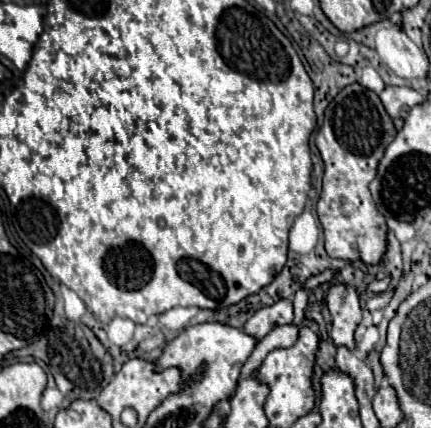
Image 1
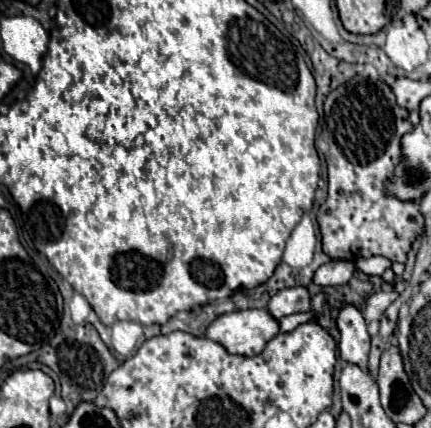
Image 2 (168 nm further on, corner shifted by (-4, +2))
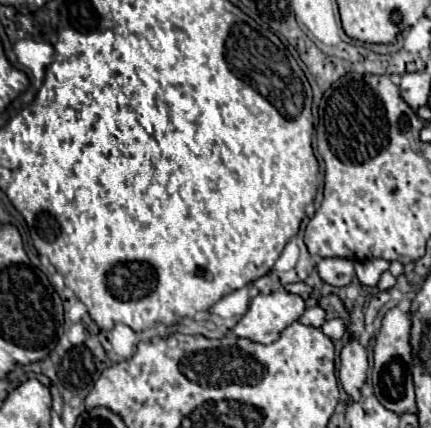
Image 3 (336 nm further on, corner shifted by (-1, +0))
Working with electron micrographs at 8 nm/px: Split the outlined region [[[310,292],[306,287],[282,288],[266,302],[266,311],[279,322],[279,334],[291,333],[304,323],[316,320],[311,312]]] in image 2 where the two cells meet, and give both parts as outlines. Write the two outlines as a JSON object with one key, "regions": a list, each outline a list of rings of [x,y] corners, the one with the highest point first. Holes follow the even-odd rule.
{"regions":[[[[302,286],[277,290],[276,293],[272,294],[270,300],[266,302],[266,311],[276,320],[292,316],[295,313],[310,312],[309,293],[308,289]]],[[[315,312],[307,313],[295,313],[292,316],[283,317],[283,319],[278,320],[279,322],[279,334],[291,333],[304,323],[310,323],[313,320],[316,320]]]]}

